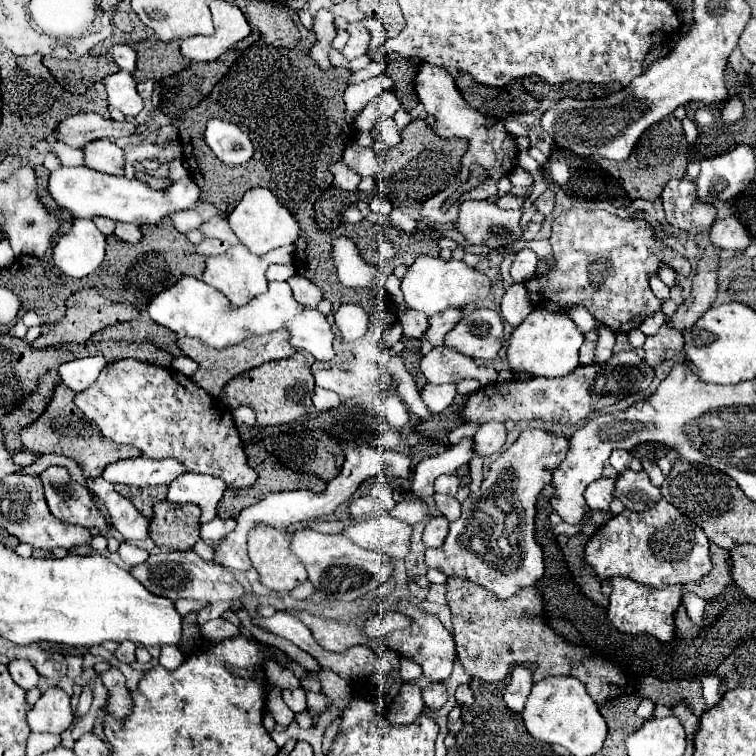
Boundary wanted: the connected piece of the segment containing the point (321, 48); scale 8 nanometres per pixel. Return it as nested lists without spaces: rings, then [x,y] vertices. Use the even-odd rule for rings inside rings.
[[[318,10],[314,14],[314,26],[312,26],[314,34],[316,34],[316,42],[310,48],[310,56],[314,58],[314,62],[320,68],[330,68],[330,58],[328,52],[332,48],[332,40],[336,36],[336,26],[334,26],[334,16],[330,10]]]

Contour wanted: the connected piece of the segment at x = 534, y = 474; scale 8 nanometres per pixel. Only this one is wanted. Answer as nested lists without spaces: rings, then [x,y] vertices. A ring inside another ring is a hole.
[[[526,428],[520,432],[518,440],[500,452],[488,468],[486,478],[476,494],[470,494],[462,502],[462,516],[450,524],[450,532],[440,548],[426,548],[426,564],[438,568],[446,576],[464,576],[472,582],[486,586],[500,598],[510,598],[520,588],[534,584],[544,574],[544,552],[534,536],[534,516],[536,498],[546,484],[552,482],[552,472],[564,460],[568,452],[568,440],[554,432],[542,428]]]

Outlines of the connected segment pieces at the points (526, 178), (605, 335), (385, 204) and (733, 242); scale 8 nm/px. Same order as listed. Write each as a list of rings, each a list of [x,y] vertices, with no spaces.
[[[514,167],[514,170],[508,175],[508,179],[513,186],[529,187],[533,184],[532,176],[520,167]]]
[[[600,326],[600,338],[598,338],[598,344],[596,344],[596,354],[594,354],[594,362],[596,364],[602,364],[606,362],[610,356],[612,356],[612,348],[614,348],[614,342],[616,342],[616,334],[606,328],[606,326]]]
[[[372,198],[370,208],[374,214],[390,214],[392,212],[392,204],[386,198]]]
[[[730,212],[726,218],[714,222],[714,226],[710,228],[710,242],[724,250],[734,250],[734,248],[750,246],[752,238],[746,222],[740,220],[736,212]]]

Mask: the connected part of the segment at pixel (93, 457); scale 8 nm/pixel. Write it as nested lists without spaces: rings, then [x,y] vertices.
[[[58,384],[52,396],[50,406],[46,408],[46,412],[30,426],[26,426],[20,432],[20,438],[26,446],[26,450],[34,452],[34,454],[62,454],[72,458],[82,470],[86,478],[96,478],[102,474],[102,470],[118,460],[124,458],[138,458],[138,448],[134,446],[122,446],[116,444],[108,438],[102,436],[102,432],[88,420],[84,420],[82,410],[78,410],[78,406],[74,406],[74,396],[76,392],[72,392],[68,386]]]

